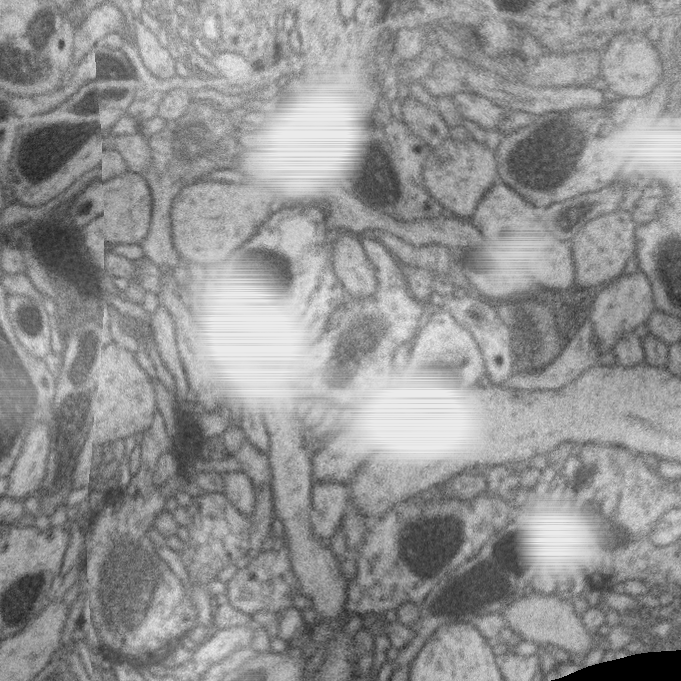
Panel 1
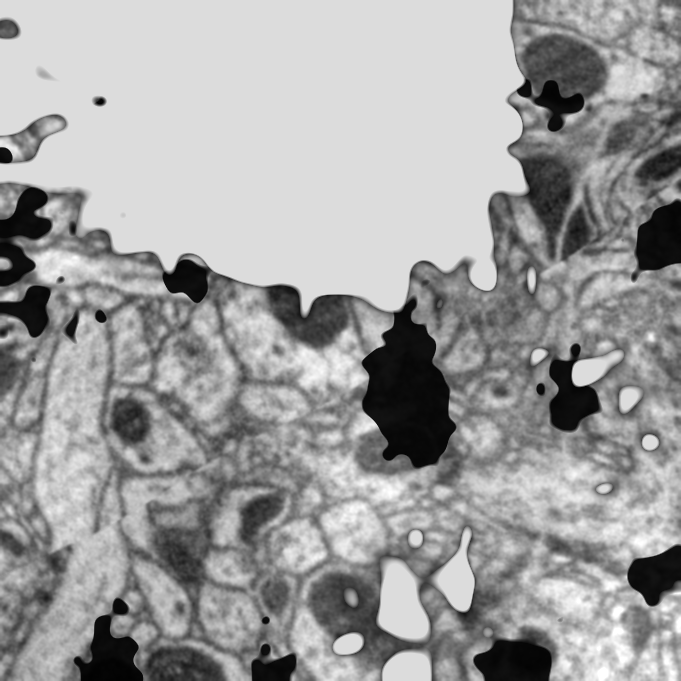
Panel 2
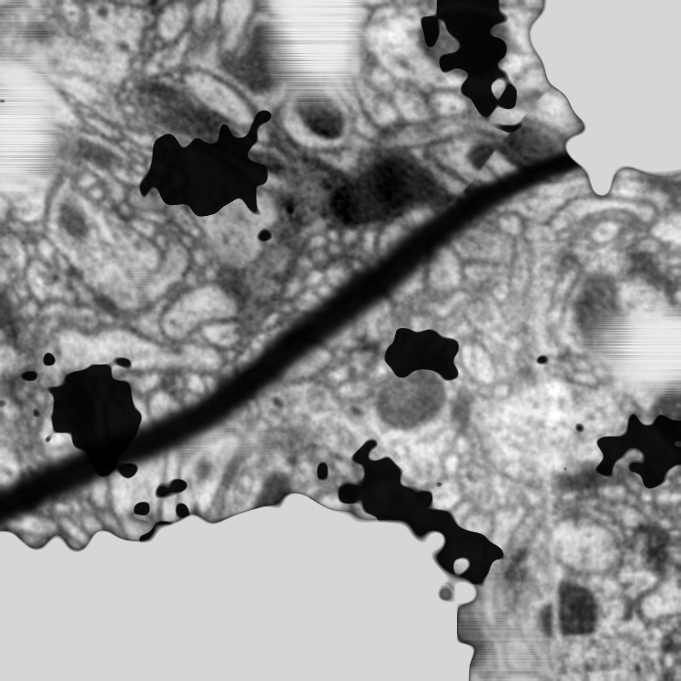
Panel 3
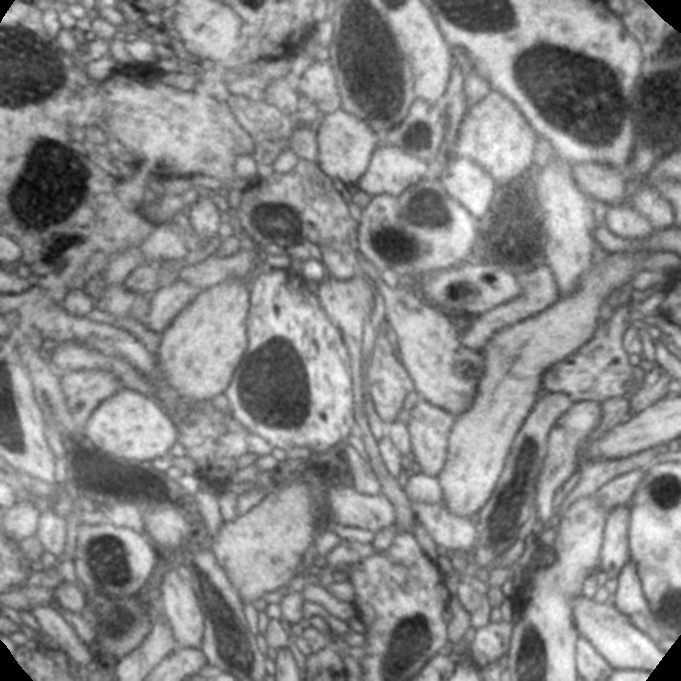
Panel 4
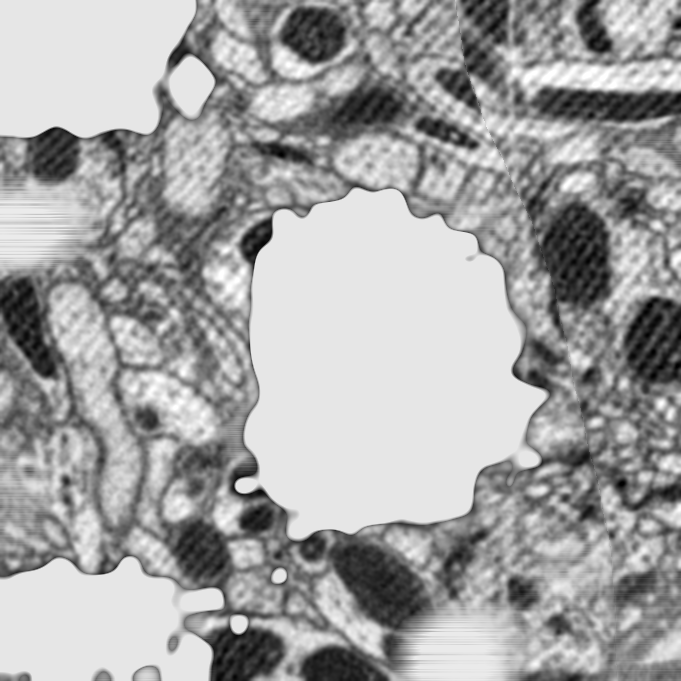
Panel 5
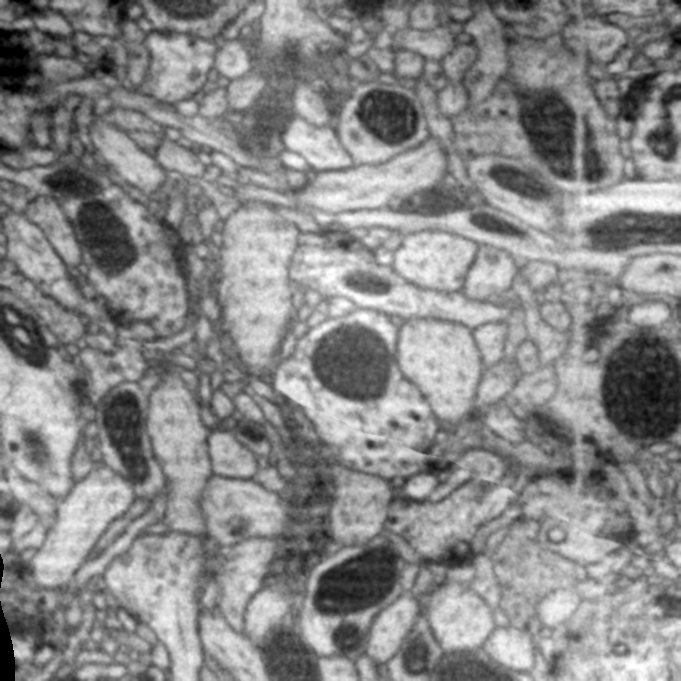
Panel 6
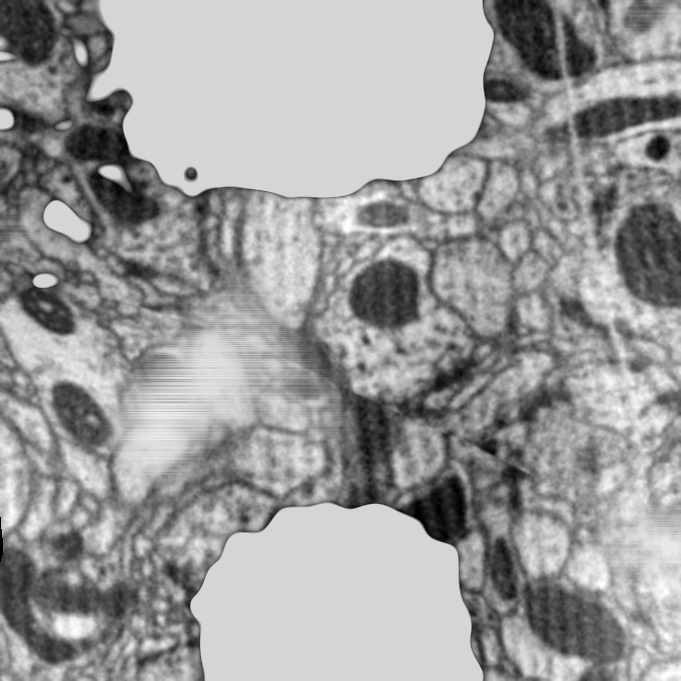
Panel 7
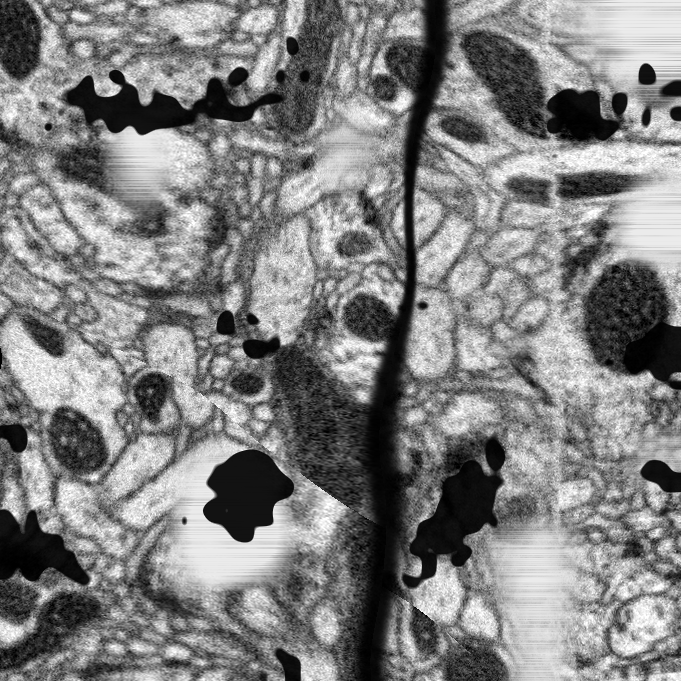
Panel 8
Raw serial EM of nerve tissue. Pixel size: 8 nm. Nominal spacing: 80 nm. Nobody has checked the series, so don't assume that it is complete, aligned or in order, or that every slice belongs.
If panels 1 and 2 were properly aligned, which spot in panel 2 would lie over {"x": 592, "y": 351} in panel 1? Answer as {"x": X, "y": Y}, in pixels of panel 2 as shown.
{"x": 144, "y": 564}

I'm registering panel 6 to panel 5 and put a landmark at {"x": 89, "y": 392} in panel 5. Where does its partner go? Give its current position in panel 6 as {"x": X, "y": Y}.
{"x": 180, "y": 505}

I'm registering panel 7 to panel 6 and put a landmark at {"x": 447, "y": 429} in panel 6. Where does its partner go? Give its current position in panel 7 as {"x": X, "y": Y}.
{"x": 483, "y": 340}

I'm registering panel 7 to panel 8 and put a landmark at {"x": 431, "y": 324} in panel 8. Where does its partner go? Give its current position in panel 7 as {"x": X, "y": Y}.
{"x": 493, "y": 284}

